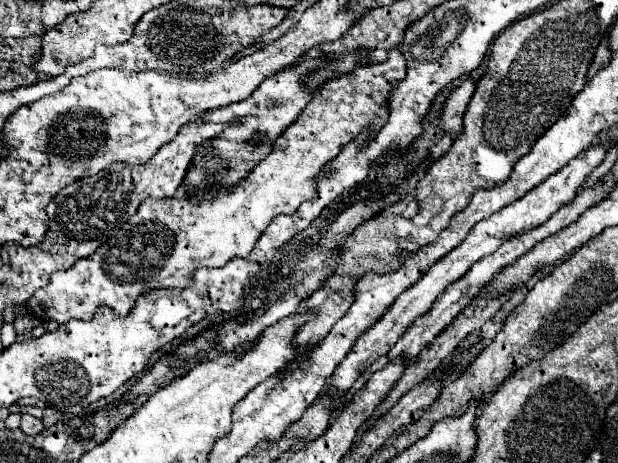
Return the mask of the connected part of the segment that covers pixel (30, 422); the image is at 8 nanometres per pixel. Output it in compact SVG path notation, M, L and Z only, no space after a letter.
M24 414L24 416L22 416L22 422L20 422L20 430L22 430L24 434L28 434L28 436L38 436L38 434L44 430L44 426L42 426L42 420Z

